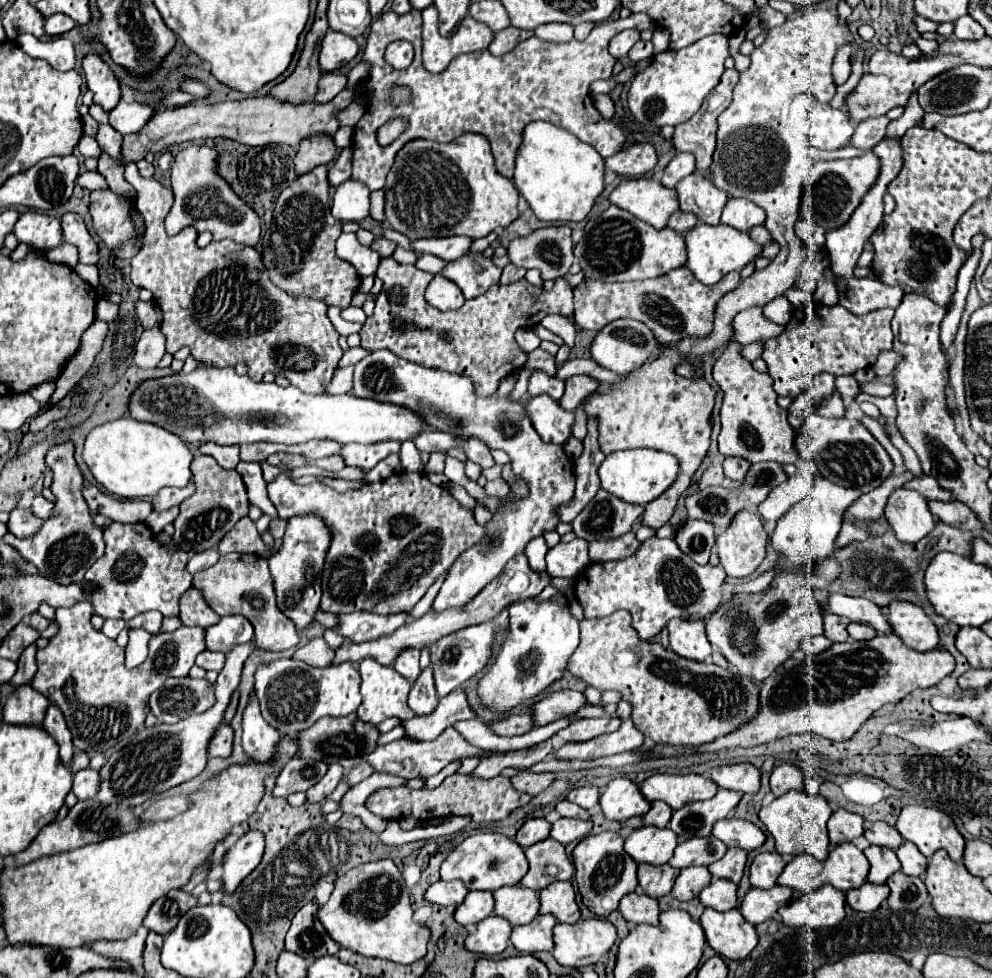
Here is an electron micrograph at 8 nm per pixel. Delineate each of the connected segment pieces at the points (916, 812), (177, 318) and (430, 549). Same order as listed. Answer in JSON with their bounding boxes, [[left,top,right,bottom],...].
[[896,806,964,862],[126,164,342,394],[268,472,490,614]]

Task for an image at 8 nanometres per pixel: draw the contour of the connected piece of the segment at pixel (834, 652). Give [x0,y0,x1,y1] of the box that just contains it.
[694,634,954,754]

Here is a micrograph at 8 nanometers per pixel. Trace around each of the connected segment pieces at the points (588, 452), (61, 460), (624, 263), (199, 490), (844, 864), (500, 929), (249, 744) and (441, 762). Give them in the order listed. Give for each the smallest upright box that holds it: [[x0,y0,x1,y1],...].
[[558,418,606,522],[2,440,104,584],[574,206,686,282],[172,456,248,552],[778,842,870,894],[464,914,512,956],[242,694,280,764],[368,728,494,778]]

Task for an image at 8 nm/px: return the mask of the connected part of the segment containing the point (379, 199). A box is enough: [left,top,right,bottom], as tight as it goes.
[370,190,386,222]

